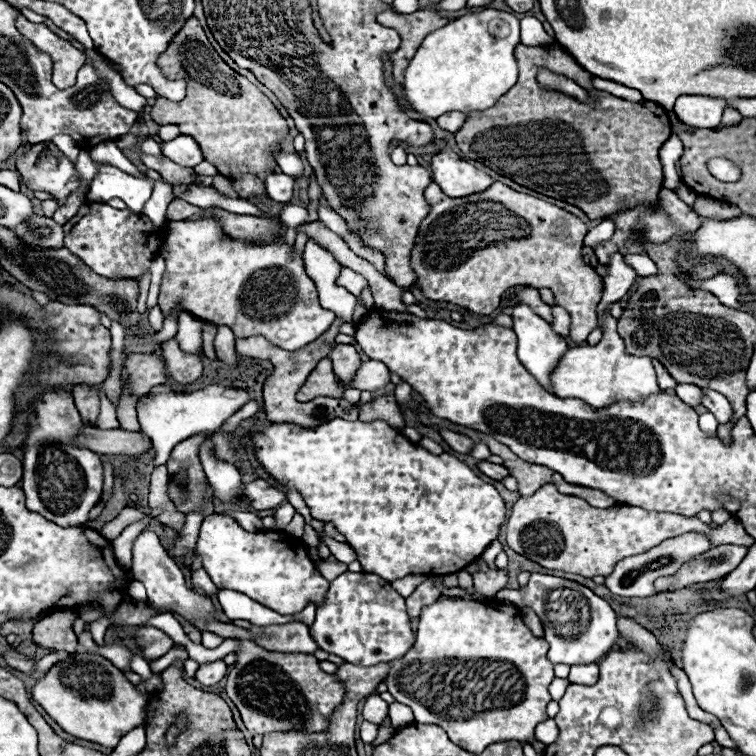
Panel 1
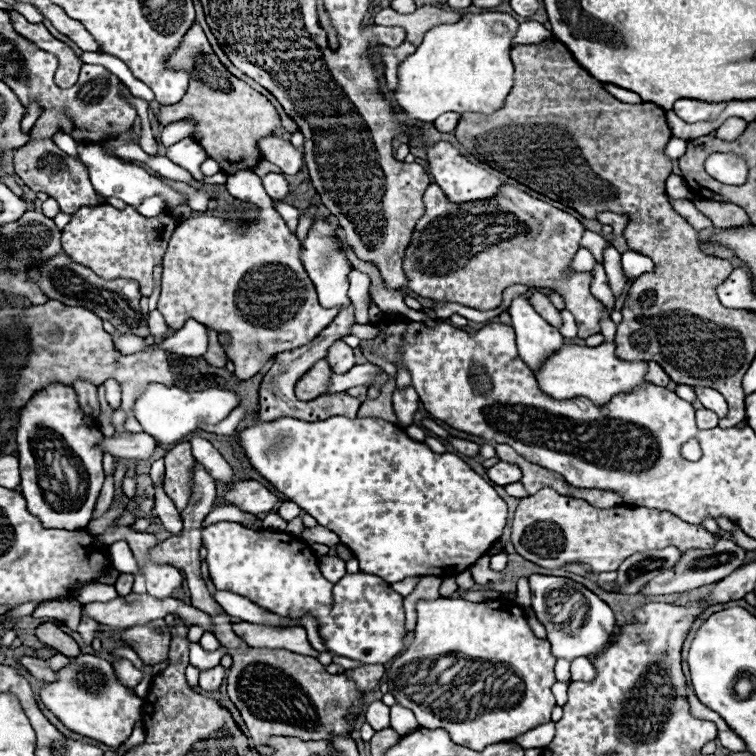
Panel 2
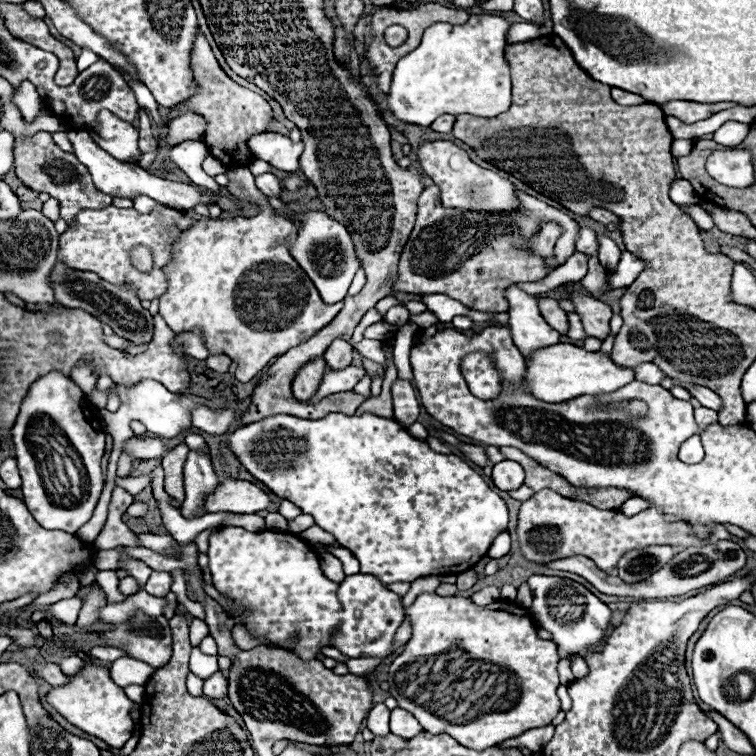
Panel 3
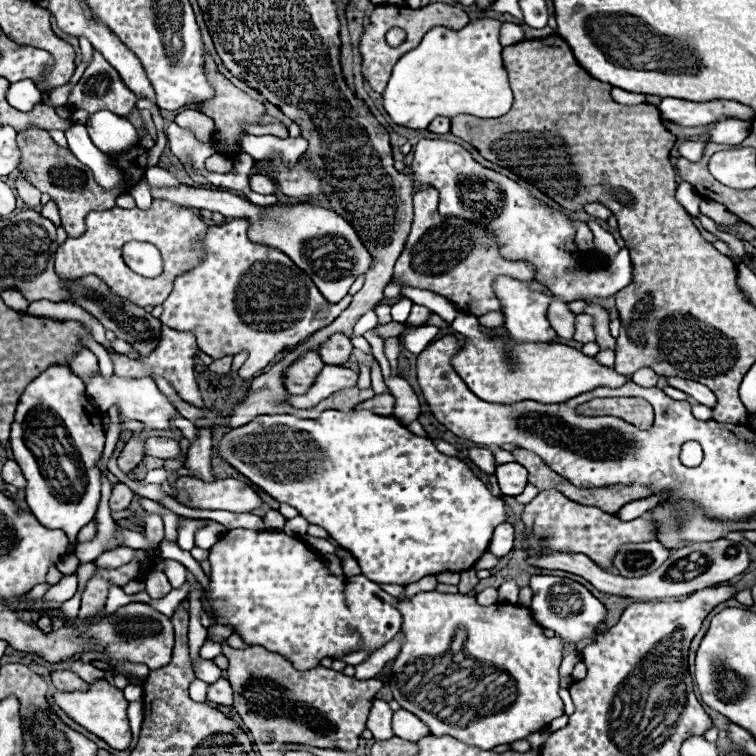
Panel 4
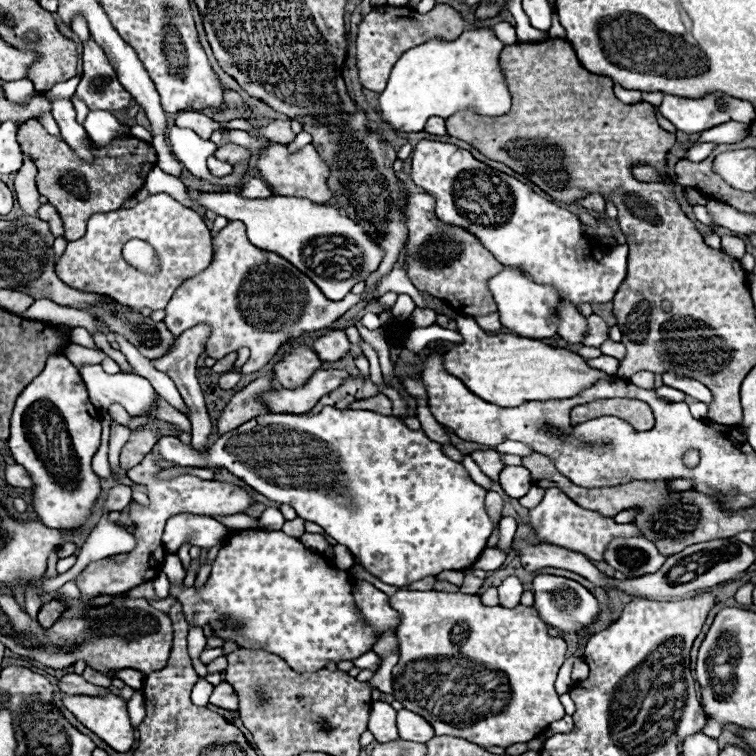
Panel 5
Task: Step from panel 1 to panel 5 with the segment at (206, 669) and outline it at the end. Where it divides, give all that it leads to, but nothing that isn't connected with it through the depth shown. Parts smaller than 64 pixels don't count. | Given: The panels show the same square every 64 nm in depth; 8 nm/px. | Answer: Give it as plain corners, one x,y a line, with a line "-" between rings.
220,682
218,686
214,686
210,702
224,710
238,710
238,696
228,682

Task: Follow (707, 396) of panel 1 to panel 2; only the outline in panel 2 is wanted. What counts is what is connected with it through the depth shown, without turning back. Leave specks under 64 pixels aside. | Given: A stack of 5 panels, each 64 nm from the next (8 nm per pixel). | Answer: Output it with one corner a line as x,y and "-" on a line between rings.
698,386
696,388
696,396
698,400
704,404
704,408
710,408
712,412
718,414
718,418
724,418
728,414
728,404
726,400
722,398
720,392
712,390
712,388
704,388
704,386

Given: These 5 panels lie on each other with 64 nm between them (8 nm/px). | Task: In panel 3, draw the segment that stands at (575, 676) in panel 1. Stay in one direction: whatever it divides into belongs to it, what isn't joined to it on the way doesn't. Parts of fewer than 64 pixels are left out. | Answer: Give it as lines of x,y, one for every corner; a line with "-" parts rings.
574,656
574,660
572,660
572,674
574,674
574,678
578,680
578,678
584,678
584,676
588,676
588,664
586,664
586,660
582,658
582,656

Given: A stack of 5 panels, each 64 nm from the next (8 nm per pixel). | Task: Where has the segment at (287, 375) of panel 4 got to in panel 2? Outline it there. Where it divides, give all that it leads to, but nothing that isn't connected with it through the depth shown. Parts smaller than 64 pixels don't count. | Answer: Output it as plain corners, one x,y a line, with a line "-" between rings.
320,360
318,364
314,364
314,368
310,368
310,372
306,372
306,376
296,384
296,398
302,402
314,400
322,394
330,394
328,386
330,386
330,376
332,376
332,368
326,360

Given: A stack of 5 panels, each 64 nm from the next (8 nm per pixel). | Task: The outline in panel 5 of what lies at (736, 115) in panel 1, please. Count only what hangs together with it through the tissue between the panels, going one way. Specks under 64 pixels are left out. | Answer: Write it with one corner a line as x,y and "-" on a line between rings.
724,122
710,130
704,130
698,142
714,142
714,144
736,144
748,136
748,124
742,122

